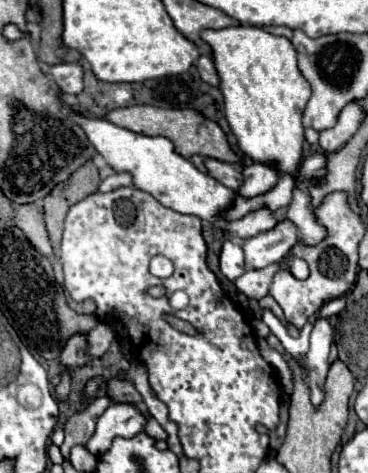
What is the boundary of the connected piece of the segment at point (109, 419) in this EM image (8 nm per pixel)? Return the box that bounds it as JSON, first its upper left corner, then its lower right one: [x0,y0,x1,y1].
[86,404,146,454]

